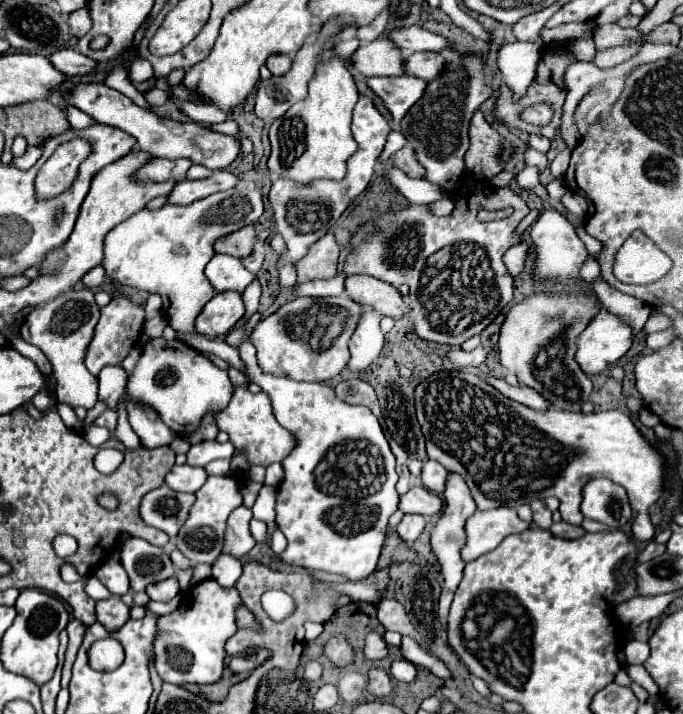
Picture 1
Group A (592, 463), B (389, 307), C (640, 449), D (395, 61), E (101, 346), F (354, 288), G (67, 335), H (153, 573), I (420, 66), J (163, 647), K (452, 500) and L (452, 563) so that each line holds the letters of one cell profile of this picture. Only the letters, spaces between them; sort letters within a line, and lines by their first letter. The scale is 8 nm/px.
A C
B F
D
E
G
H
I
J
K L

